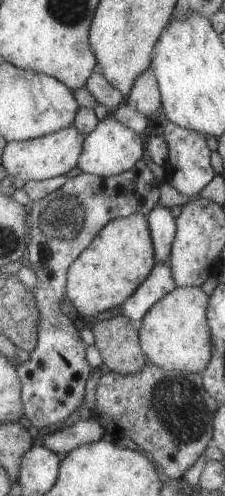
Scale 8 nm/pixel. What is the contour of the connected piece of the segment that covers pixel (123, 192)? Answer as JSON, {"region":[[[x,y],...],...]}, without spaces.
{"region":[[[137,160],[131,169],[114,176],[99,177],[82,172],[75,177],[67,178],[60,188],[40,200],[31,202],[27,208],[30,240],[23,261],[36,273],[36,284],[31,290],[38,309],[38,330],[36,346],[28,360],[16,366],[16,374],[21,384],[20,398],[24,416],[41,431],[47,430],[47,427],[51,427],[53,423],[63,422],[74,409],[79,409],[83,404],[85,381],[92,373],[92,367],[85,359],[85,348],[88,345],[80,338],[79,331],[71,320],[63,315],[59,306],[66,297],[67,268],[108,221],[132,213],[147,215],[154,204],[158,203],[160,196],[158,184],[145,161]]]}

